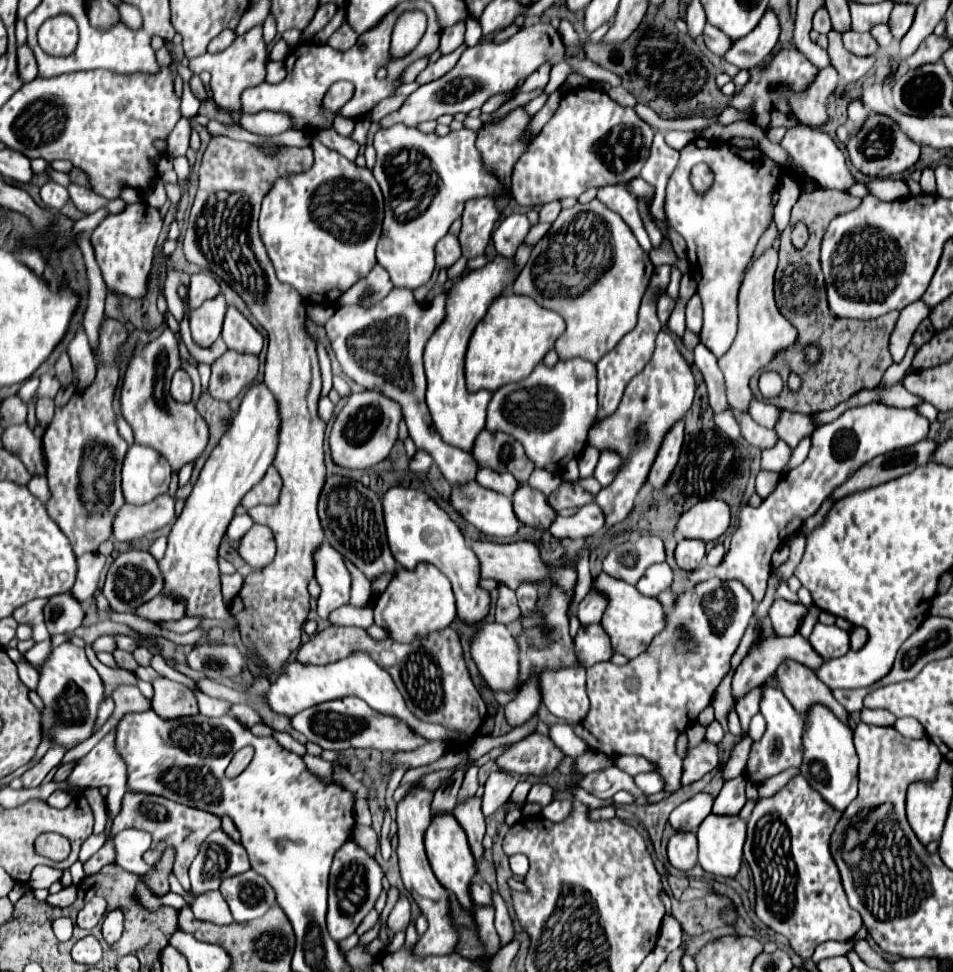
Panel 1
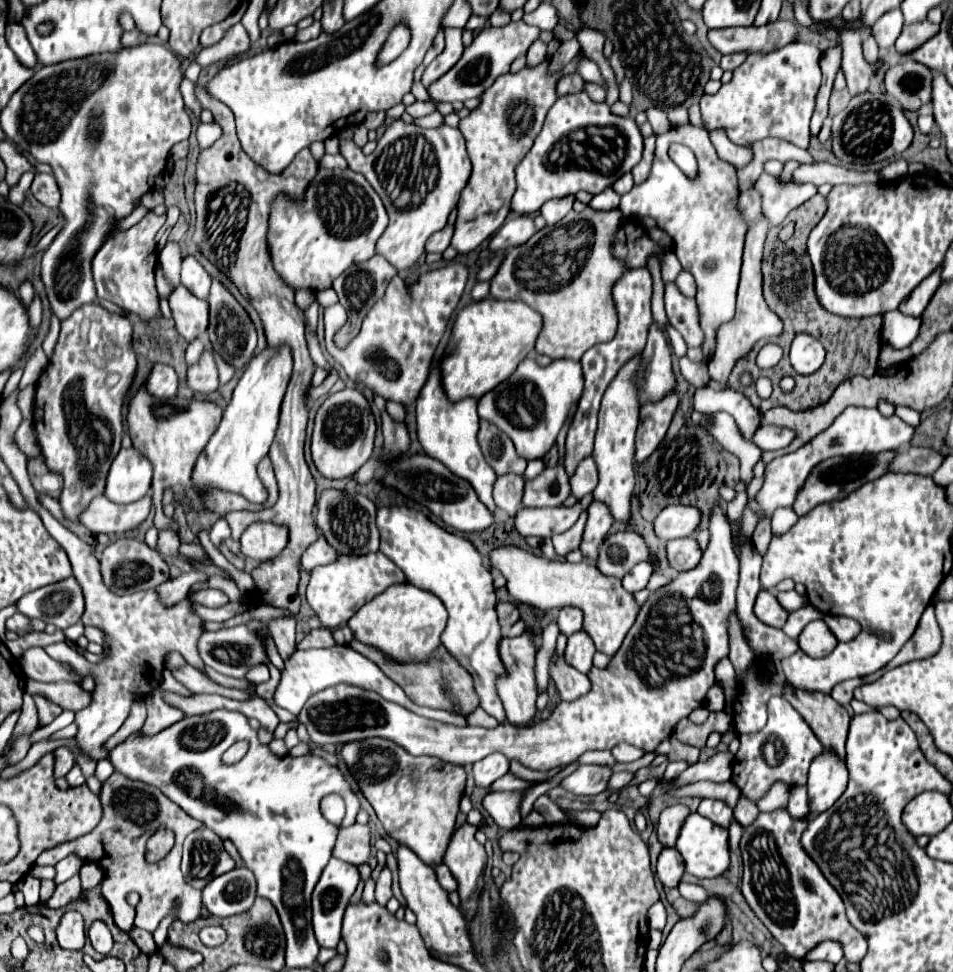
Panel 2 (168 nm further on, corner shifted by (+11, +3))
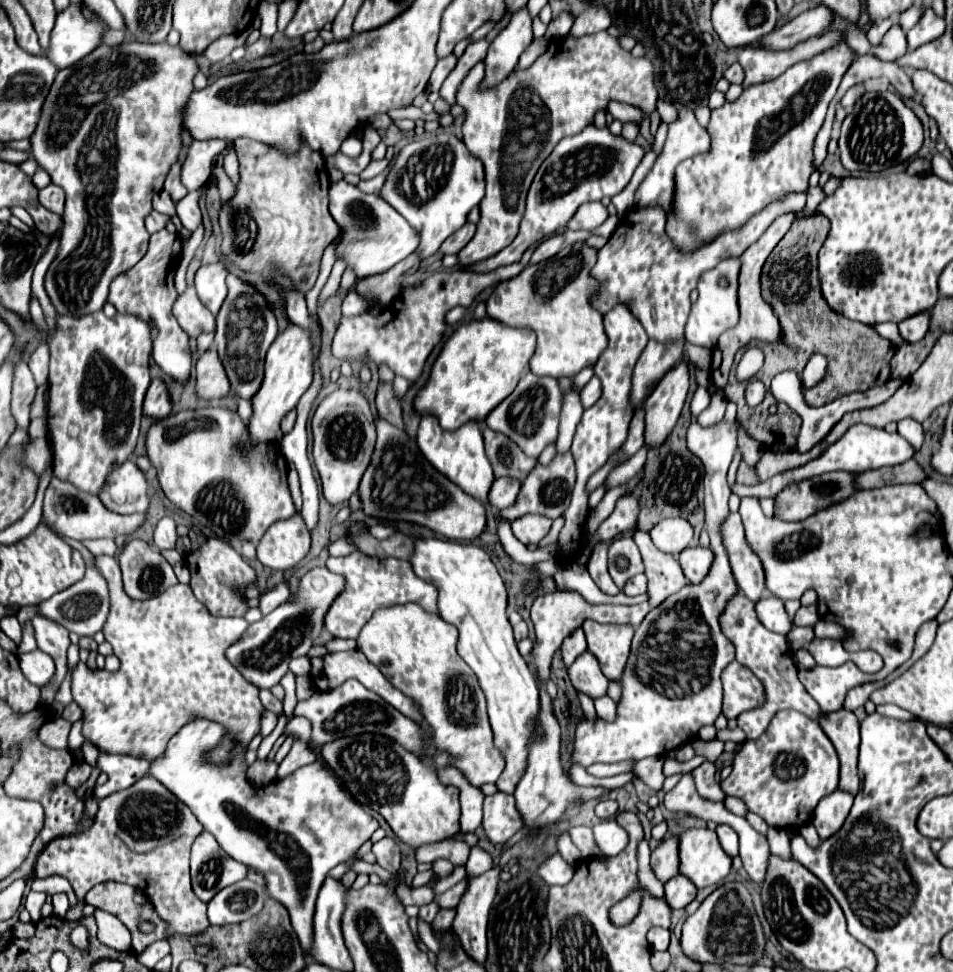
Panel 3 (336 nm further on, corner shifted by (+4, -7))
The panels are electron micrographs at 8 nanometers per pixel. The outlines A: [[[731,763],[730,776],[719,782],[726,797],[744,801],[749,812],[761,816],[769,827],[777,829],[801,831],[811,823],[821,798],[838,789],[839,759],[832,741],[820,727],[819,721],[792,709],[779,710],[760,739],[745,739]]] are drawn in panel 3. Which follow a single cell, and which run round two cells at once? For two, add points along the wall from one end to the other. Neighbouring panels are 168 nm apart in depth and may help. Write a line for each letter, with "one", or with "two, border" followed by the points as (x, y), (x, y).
A: one

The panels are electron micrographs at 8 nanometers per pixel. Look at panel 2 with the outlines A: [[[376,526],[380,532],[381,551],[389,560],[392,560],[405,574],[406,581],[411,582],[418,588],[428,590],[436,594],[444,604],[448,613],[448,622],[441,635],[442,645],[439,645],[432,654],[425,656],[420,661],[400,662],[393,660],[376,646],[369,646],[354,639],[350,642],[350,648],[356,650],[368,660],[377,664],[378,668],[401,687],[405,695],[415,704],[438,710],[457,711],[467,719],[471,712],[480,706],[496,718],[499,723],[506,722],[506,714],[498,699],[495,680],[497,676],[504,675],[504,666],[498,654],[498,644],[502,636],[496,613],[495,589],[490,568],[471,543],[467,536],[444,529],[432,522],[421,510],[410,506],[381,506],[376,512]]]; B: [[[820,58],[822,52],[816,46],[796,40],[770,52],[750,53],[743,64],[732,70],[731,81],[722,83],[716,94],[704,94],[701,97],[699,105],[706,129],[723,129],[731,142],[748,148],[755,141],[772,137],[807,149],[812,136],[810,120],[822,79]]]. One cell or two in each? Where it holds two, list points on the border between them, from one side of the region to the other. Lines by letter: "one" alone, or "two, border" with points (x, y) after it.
A: two, border (442, 645), (448, 649), (472, 677), (474, 690), (478, 695), (480, 705)
B: one

